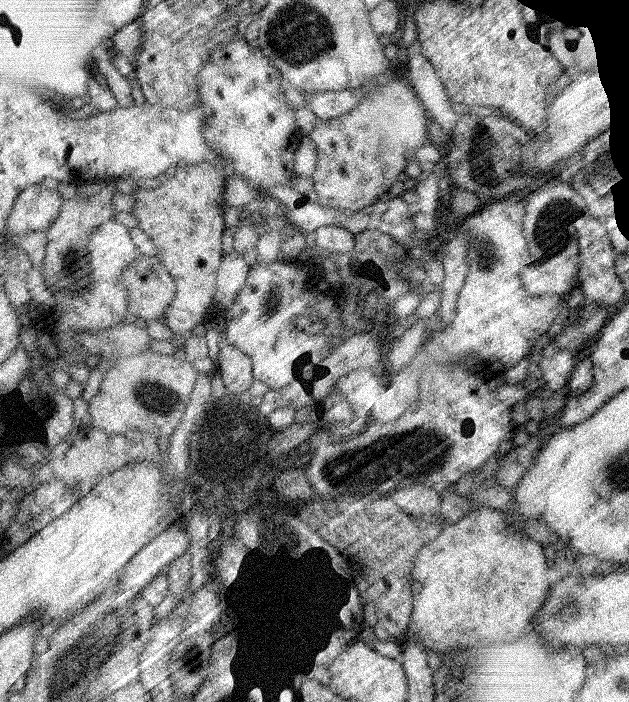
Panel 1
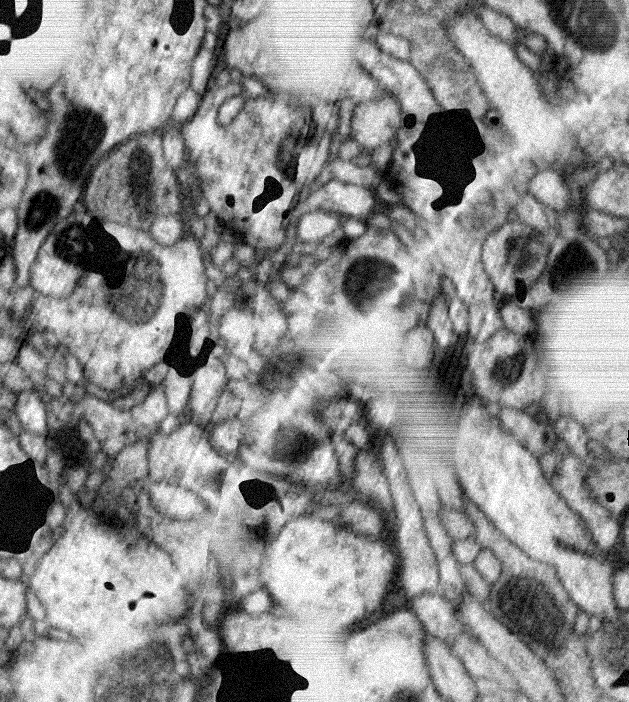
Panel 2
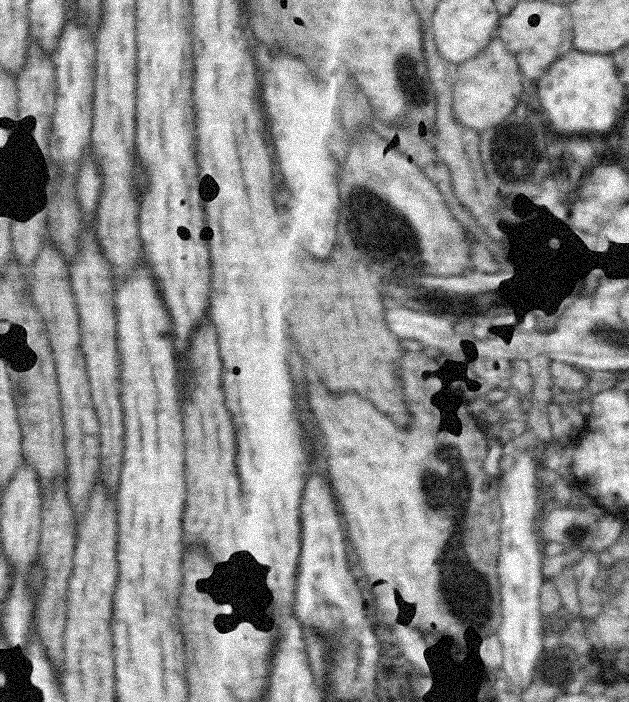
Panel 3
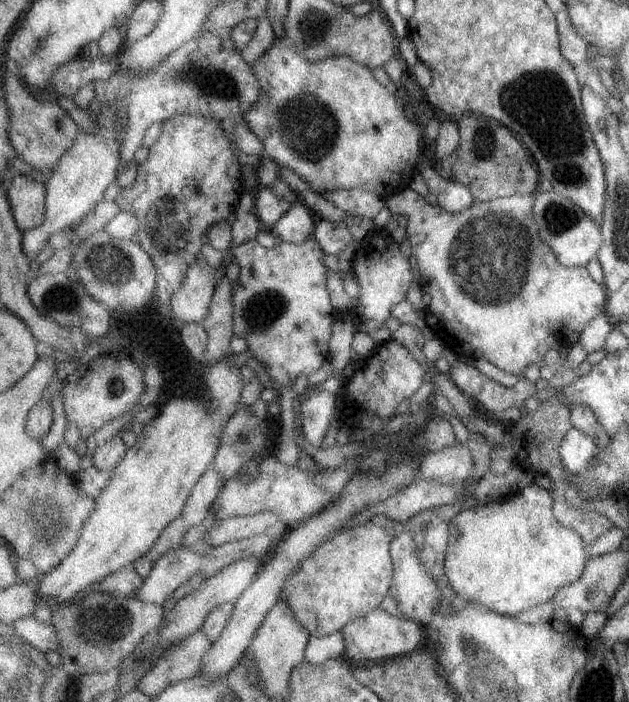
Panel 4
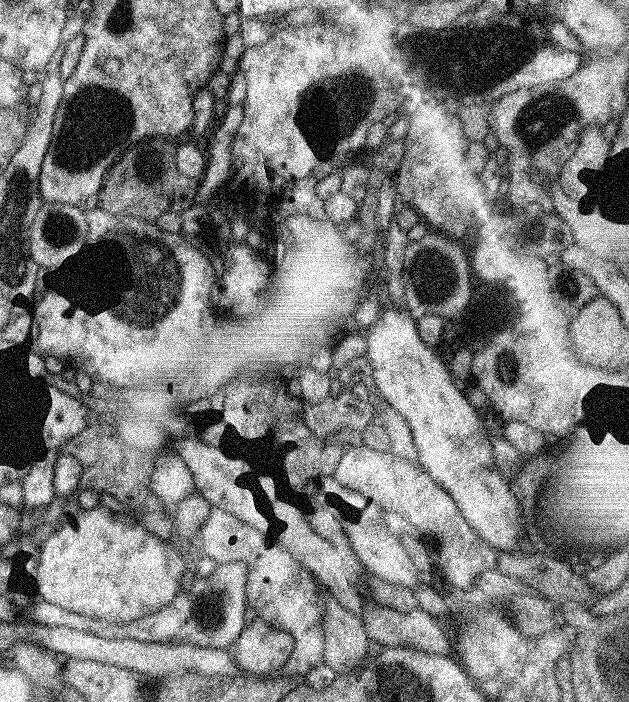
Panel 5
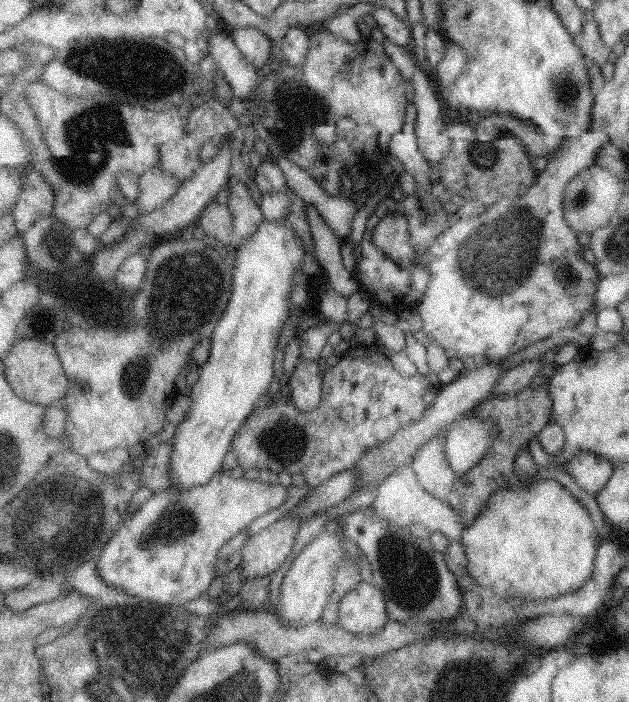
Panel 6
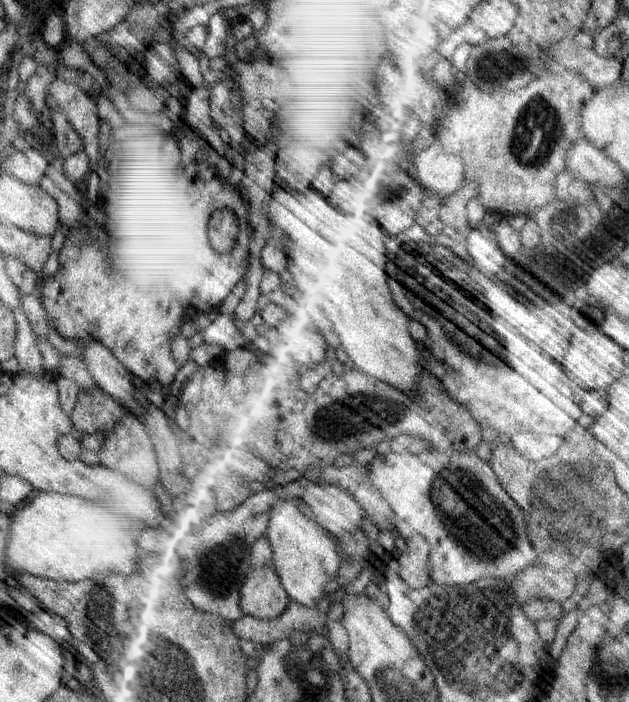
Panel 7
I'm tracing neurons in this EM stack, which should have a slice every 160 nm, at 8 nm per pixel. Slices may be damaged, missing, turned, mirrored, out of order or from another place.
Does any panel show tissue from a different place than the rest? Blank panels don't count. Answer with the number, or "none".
3

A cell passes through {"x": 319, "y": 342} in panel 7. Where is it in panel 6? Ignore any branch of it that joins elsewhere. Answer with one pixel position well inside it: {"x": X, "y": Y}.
{"x": 306, "y": 384}

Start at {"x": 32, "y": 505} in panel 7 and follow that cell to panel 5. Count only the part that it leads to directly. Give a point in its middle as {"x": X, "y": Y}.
{"x": 101, "y": 563}

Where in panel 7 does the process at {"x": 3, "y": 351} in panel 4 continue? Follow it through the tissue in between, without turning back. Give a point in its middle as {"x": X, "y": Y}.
{"x": 594, "y": 362}

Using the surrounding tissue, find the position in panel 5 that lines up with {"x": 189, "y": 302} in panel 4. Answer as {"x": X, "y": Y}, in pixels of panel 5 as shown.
{"x": 439, "y": 292}

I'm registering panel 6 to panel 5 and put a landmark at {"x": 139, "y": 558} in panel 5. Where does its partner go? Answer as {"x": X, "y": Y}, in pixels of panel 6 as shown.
{"x": 480, "y": 535}

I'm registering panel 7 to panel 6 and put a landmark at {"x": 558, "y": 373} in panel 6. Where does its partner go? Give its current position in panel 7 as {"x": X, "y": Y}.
{"x": 69, "y": 393}

